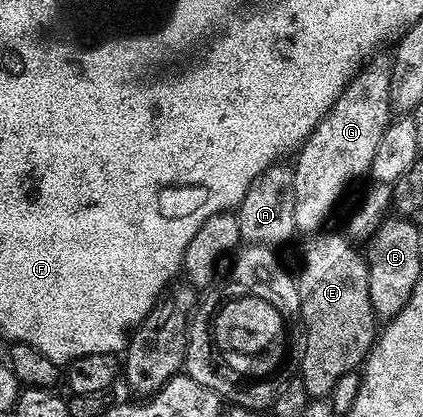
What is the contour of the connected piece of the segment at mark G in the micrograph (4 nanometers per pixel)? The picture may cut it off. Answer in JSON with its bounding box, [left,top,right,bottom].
[292,69,393,235]

